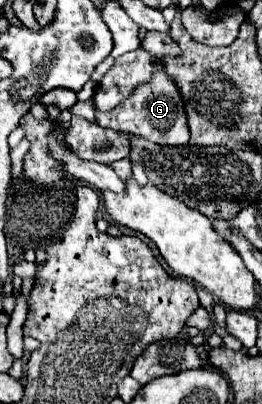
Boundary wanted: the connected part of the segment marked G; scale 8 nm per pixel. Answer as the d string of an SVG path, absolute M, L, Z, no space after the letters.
M160 57L156 59L158 59L158 75L154 77L154 83L146 83L146 87L138 87L138 91L134 91L134 95L130 95L130 99L126 99L122 107L110 111L110 115L102 115L100 111L96 111L98 125L140 135L158 145L170 145L170 147L186 145L190 133L186 125L186 115L182 111L182 97L178 95L178 89L170 83L170 79L166 79L166 73L162 71L162 59Z

